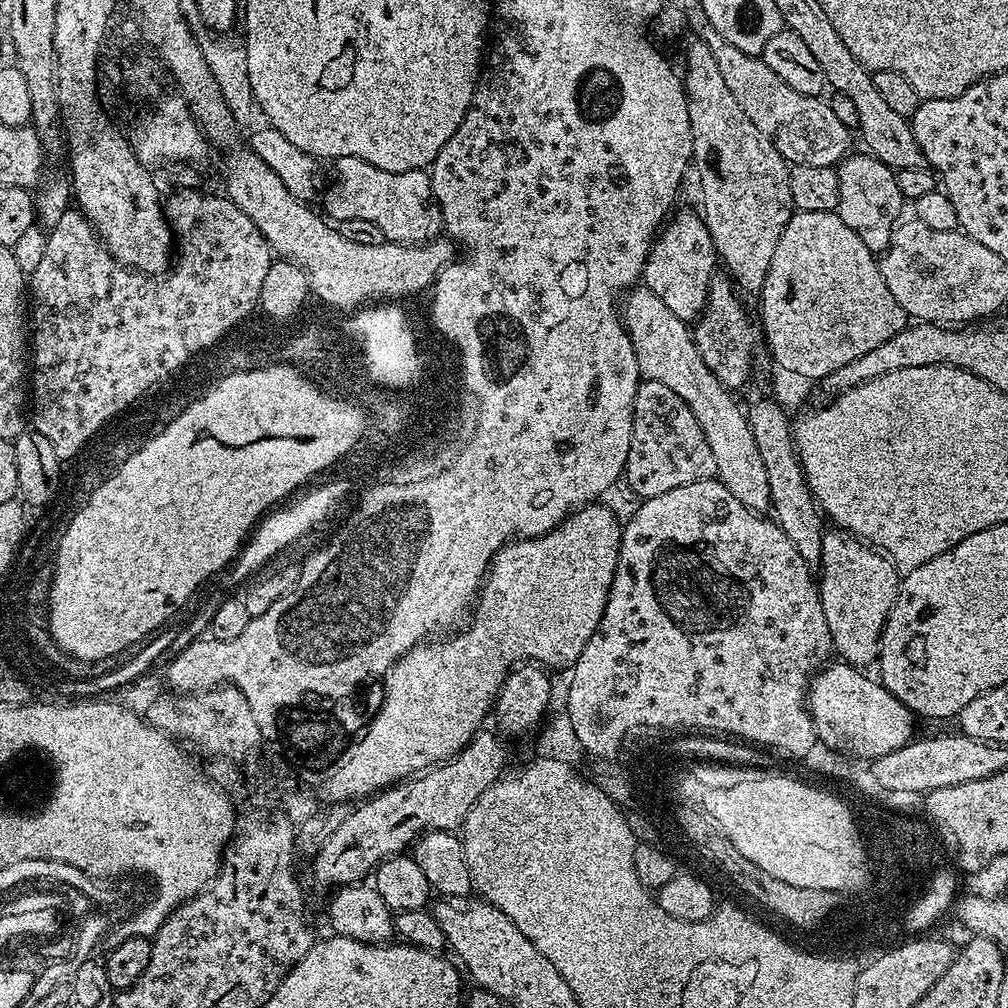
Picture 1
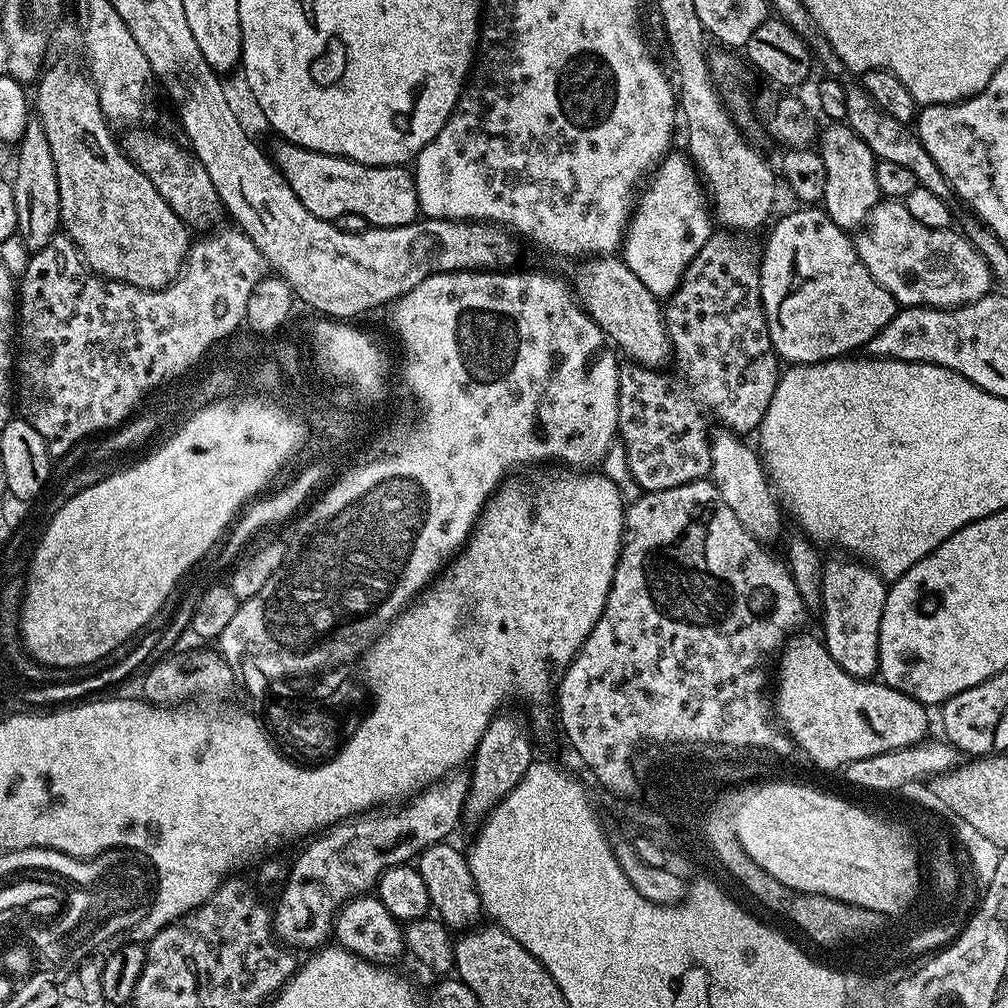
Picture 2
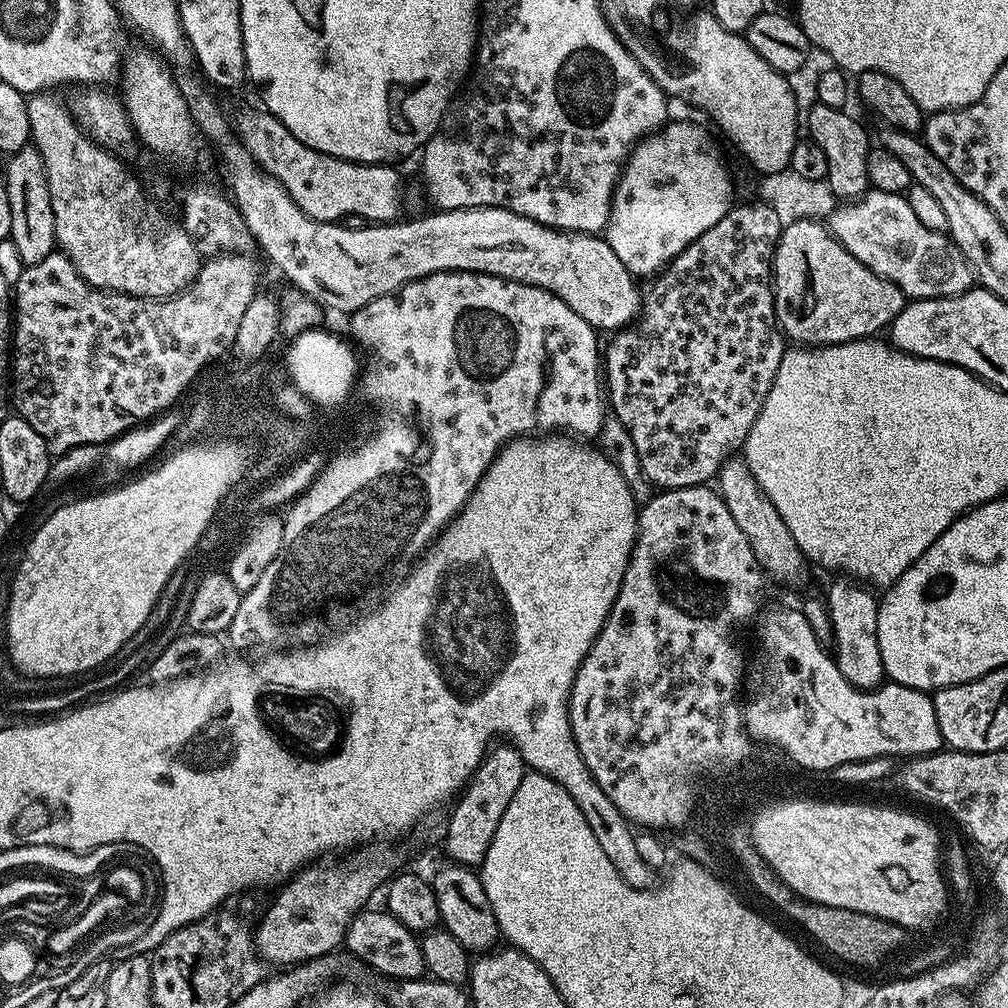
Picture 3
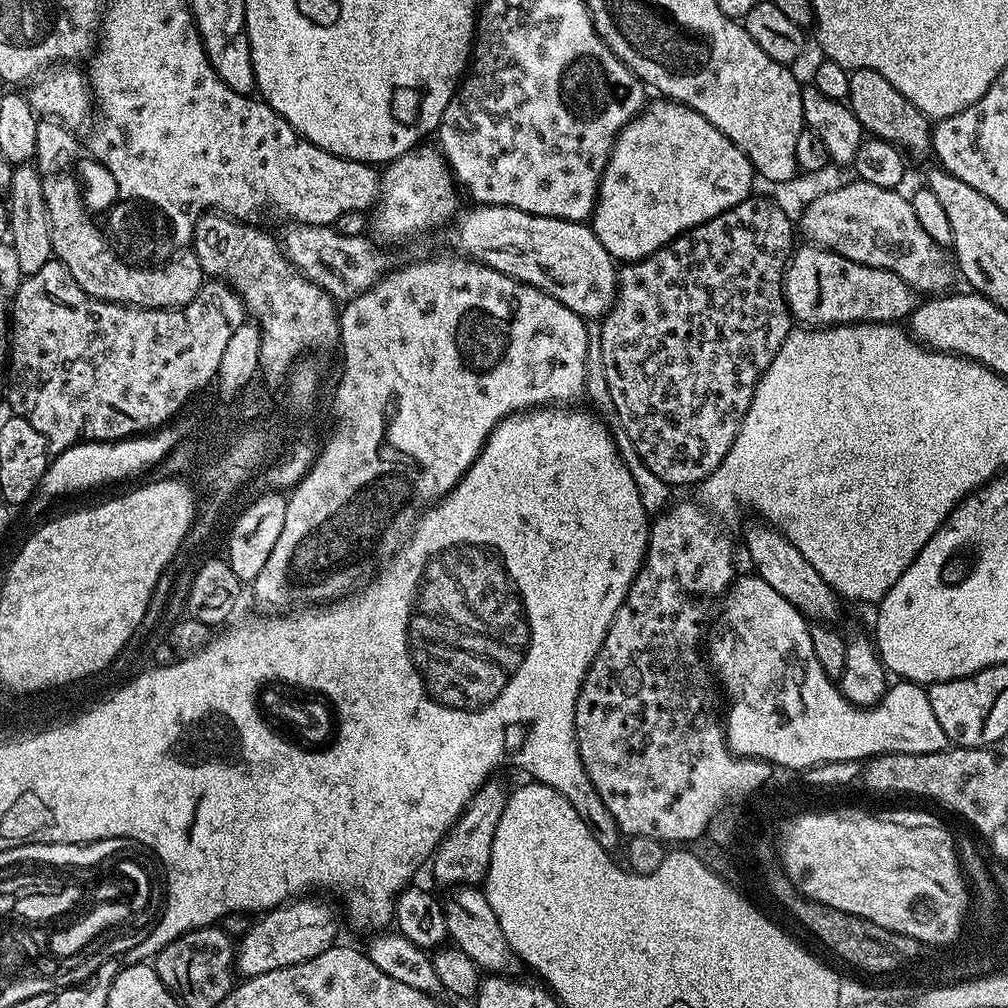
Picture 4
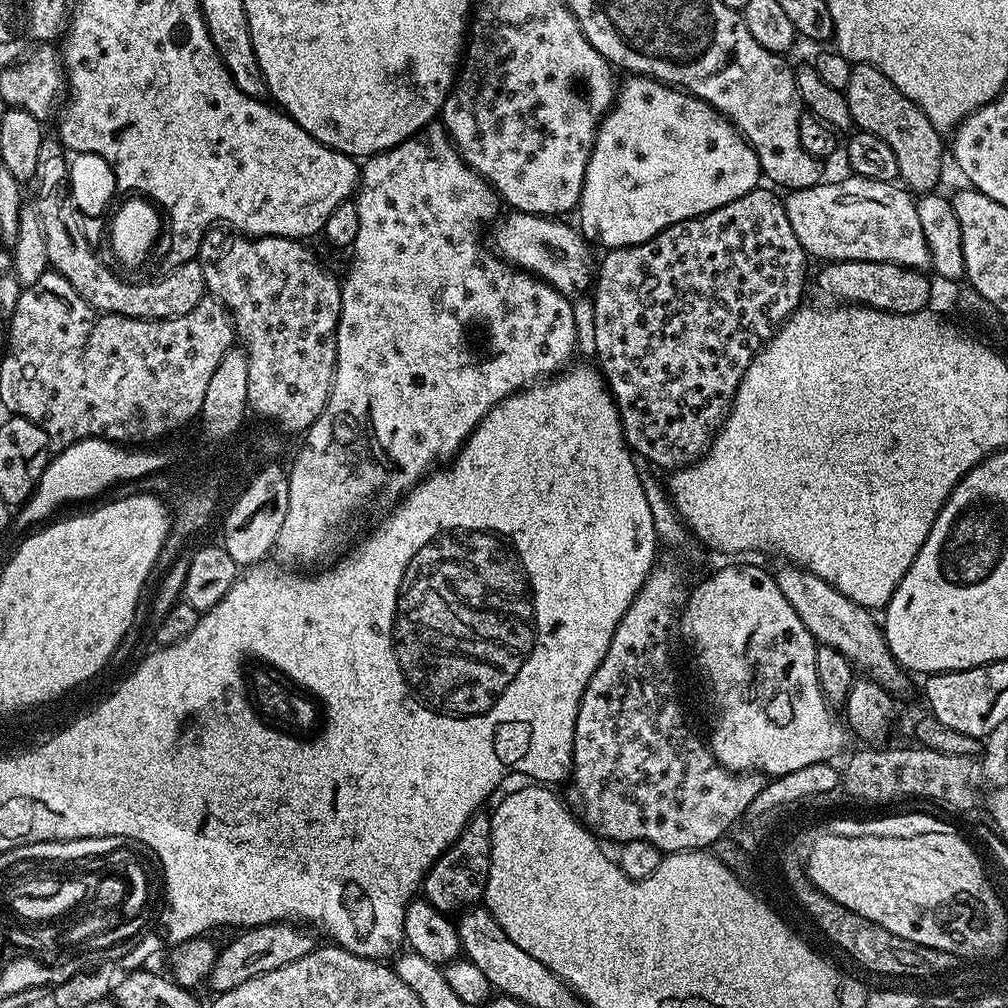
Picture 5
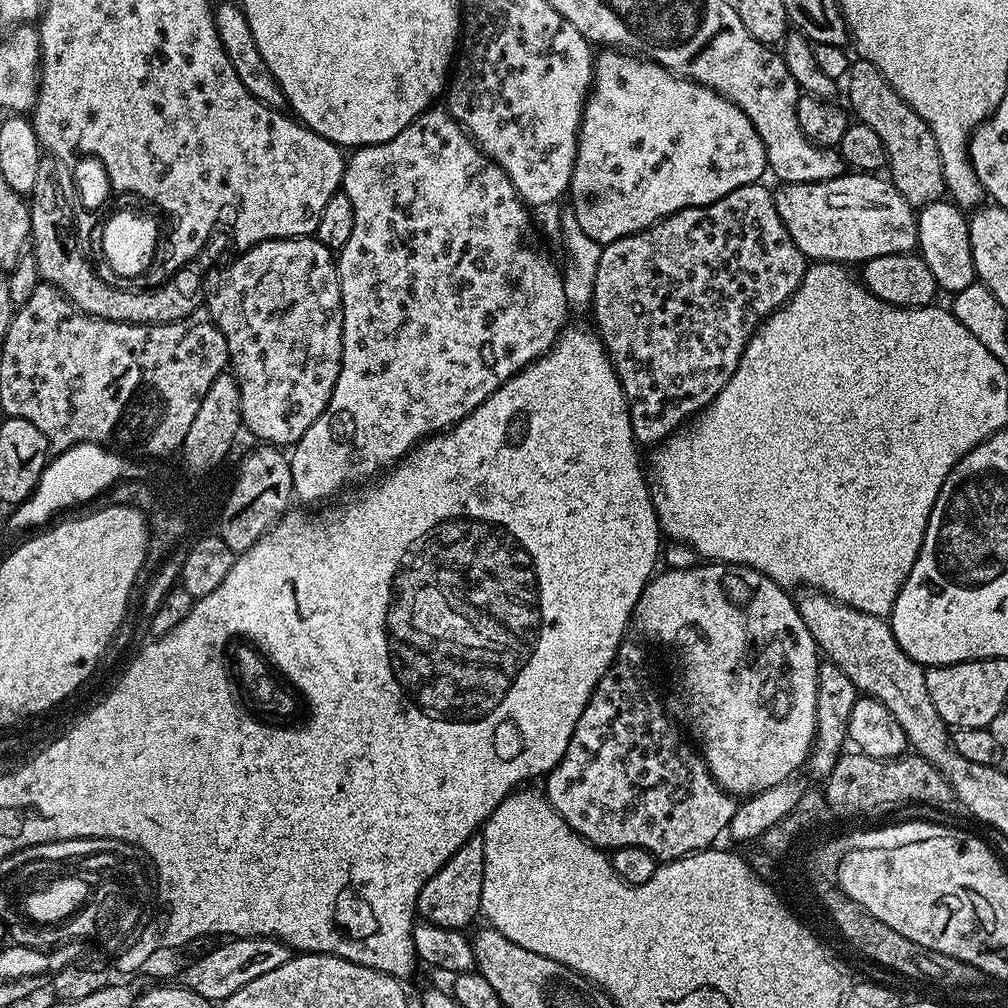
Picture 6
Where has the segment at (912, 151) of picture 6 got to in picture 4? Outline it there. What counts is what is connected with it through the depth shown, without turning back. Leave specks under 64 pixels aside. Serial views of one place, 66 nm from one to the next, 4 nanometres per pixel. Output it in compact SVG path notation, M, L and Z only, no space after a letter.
M857 68L851 73L846 103L858 118L865 133L879 136L881 140L895 144L909 157L929 155L932 152L933 125L929 116L922 114L922 110L918 110L918 106L914 106L910 98L898 94L898 90L894 90L894 86L886 82L882 74L878 74L878 70Z

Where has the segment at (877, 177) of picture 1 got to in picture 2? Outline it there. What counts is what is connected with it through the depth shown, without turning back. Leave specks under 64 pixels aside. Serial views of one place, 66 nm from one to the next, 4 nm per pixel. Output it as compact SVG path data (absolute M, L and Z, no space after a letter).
M832 122L818 136L818 151L826 162L826 190L822 207L835 224L845 230L856 230L867 221L874 205L882 197L876 177L876 156L858 138L856 131L844 122Z

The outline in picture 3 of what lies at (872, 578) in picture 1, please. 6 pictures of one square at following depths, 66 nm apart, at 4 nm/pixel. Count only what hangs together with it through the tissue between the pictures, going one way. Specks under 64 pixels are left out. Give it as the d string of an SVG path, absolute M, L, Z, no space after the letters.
M860 582L844 583L848 584L834 585L826 597L832 623L834 659L838 670L842 670L842 678L846 678L846 682L850 682L861 690L879 688L885 683L886 677L882 666L882 650L878 650L878 610L880 606L877 593L869 590Z

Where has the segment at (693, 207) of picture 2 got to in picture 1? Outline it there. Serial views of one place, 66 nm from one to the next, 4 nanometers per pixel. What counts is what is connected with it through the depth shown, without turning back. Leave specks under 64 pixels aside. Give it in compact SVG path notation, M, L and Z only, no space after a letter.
M688 212L682 213L677 220L670 221L668 229L651 241L648 253L642 261L643 287L660 299L677 319L685 322L691 321L697 315L698 305L702 300L700 247L709 243L708 231L700 217Z

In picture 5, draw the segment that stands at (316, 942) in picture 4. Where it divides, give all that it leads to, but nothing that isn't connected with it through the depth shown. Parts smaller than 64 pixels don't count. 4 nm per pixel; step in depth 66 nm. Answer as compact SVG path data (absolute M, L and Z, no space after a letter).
M281 922L246 928L233 935L236 937L225 948L221 947L217 951L214 970L208 975L208 984L213 988L213 993L234 990L234 986L242 986L242 982L250 982L250 978L258 978L258 974L278 970L278 966L290 966L290 962L312 952L316 941L306 931L308 930L295 923Z

